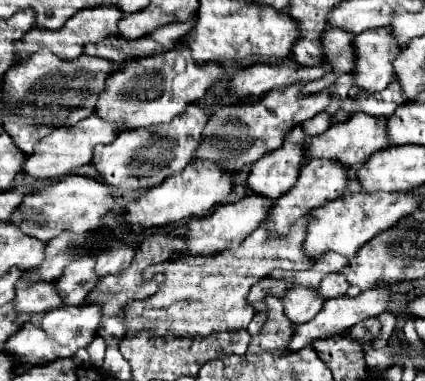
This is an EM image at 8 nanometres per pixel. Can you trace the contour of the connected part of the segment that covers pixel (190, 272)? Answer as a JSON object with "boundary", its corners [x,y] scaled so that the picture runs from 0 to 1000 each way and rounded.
{"boundary":[[[732,564],[701,575],[685,609],[659,625],[638,625],[616,596],[602,601],[565,640],[565,667],[513,661],[504,672],[428,672],[419,682],[391,682],[376,693],[353,698],[339,719],[344,730],[358,730],[372,714],[386,714],[391,735],[376,745],[372,772],[358,772],[344,782],[344,793],[311,793],[311,803],[296,803],[296,861],[306,866],[353,866],[358,877],[447,877],[447,882],[485,882],[494,871],[522,871],[522,866],[560,866],[584,861],[588,840],[598,835],[602,814],[593,798],[579,793],[588,756],[624,730],[645,706],[654,706],[654,682],[673,664],[706,667],[713,656],[713,633],[722,617],[722,593]]]}

